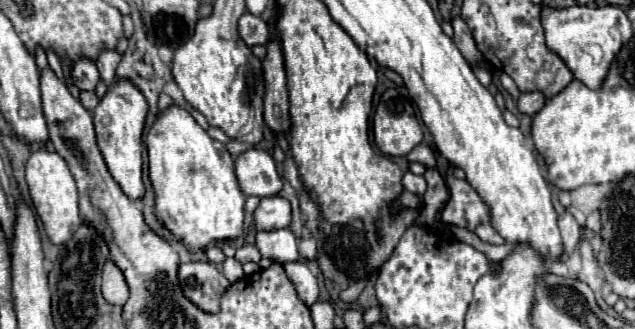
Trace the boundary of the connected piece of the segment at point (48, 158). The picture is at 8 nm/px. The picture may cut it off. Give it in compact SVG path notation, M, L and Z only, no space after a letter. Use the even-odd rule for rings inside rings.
M46 148L34 150L26 164L26 182L30 188L34 210L40 216L48 238L54 244L68 242L76 232L76 228L82 224L82 218L78 210L78 188L68 170L66 160L58 152L48 152Z

